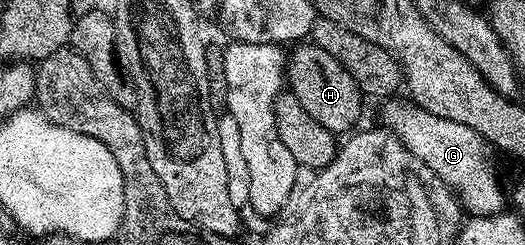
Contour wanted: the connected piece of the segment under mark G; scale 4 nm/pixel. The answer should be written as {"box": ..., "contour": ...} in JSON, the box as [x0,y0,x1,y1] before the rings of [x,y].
{"box":[381,100,507,218],"contour":[[[389,100],[382,105],[386,105],[381,110],[381,118],[385,121],[382,123],[393,131],[393,135],[430,175],[433,173],[443,185],[450,186],[457,193],[456,201],[466,215],[482,218],[506,209],[507,194],[501,191],[497,170],[489,163],[491,147],[482,134],[475,132],[475,128],[467,128],[467,124],[443,120],[443,116],[431,116],[431,112],[412,101],[393,101],[397,100]]]}

